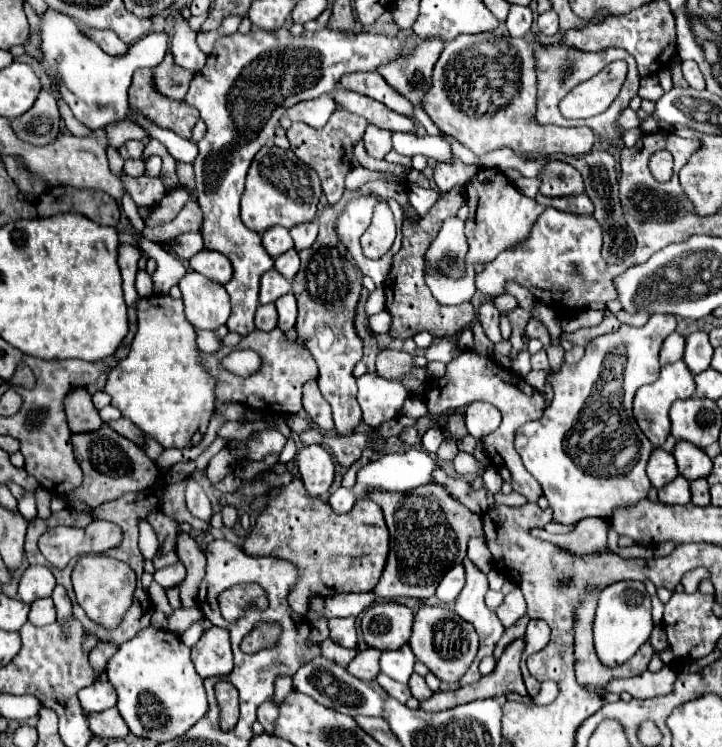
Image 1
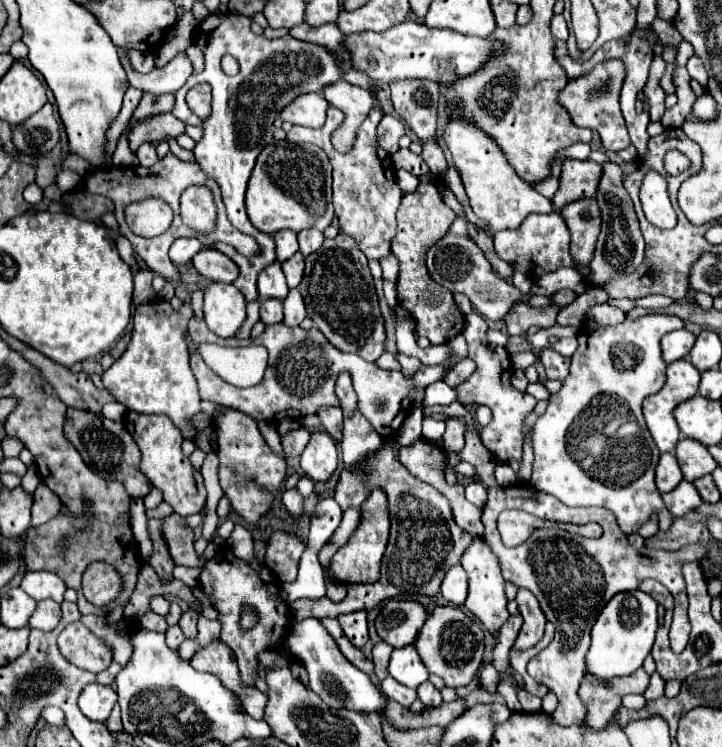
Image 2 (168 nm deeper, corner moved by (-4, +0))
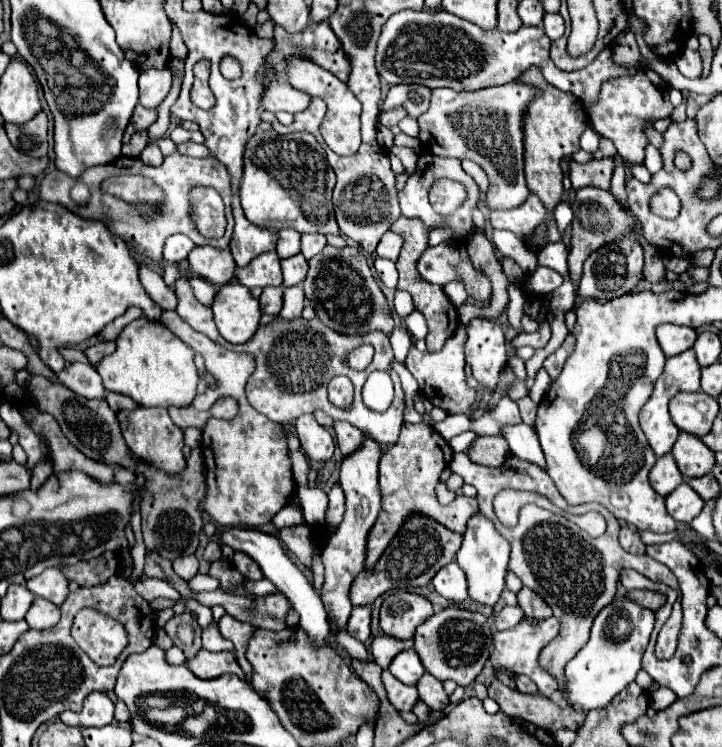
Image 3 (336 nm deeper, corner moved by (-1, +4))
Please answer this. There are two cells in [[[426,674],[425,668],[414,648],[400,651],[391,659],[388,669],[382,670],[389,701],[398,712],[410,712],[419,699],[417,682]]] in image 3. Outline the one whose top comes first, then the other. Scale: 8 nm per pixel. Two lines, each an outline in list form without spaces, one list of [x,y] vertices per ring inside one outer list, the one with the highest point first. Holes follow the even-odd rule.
[[[413,647],[400,651],[395,658],[391,659],[388,669],[394,678],[406,686],[416,686],[421,676],[426,674],[425,668]]]
[[[382,670],[382,683],[385,685],[389,701],[398,712],[410,712],[419,699],[416,686],[406,686],[389,672]]]

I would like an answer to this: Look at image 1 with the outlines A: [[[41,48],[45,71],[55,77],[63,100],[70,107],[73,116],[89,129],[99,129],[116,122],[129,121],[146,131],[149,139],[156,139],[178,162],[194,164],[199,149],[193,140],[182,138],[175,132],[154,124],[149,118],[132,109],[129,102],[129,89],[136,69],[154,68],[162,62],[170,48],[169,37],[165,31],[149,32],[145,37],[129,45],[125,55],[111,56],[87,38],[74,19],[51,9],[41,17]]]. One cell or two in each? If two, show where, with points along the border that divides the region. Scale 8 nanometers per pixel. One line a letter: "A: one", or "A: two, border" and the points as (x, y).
A: one

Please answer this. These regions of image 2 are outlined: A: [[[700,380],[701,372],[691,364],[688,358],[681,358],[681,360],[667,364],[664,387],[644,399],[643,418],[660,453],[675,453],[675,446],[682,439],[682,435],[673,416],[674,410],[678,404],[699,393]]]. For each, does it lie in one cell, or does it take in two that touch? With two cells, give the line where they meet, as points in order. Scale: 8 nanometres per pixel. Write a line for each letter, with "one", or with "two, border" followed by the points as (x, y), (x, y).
A: one

